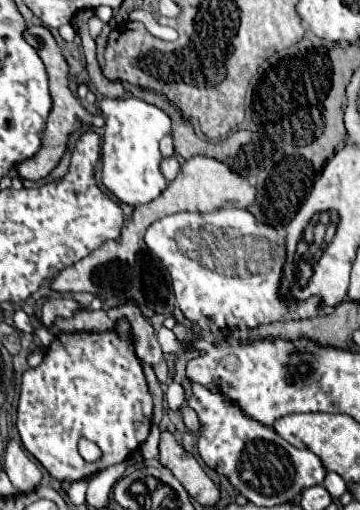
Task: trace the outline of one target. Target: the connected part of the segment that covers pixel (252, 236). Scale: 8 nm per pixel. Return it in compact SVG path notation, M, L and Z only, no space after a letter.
M247 211L173 213L151 223L143 239L167 267L179 309L201 331L217 333L225 327L259 327L281 319L305 319L319 313L319 297L291 303L279 297L279 275L285 263L285 233L271 225L259 227L255 217Z

